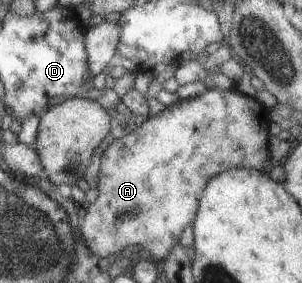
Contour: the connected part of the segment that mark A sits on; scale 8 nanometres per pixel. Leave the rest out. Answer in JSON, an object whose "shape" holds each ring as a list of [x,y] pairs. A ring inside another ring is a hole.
{"shape":[[[208,88],[201,95],[180,99],[169,107],[164,107],[160,113],[149,115],[128,135],[114,139],[100,157],[96,184],[98,195],[85,208],[79,229],[88,251],[93,256],[113,258],[121,250],[129,250],[136,245],[145,255],[154,257],[154,262],[159,264],[178,242],[182,229],[191,225],[198,207],[200,191],[210,177],[230,167],[246,167],[266,173],[269,171],[271,165],[268,163],[267,141],[270,136],[270,120],[269,109],[256,98],[235,88],[228,91]]]}

